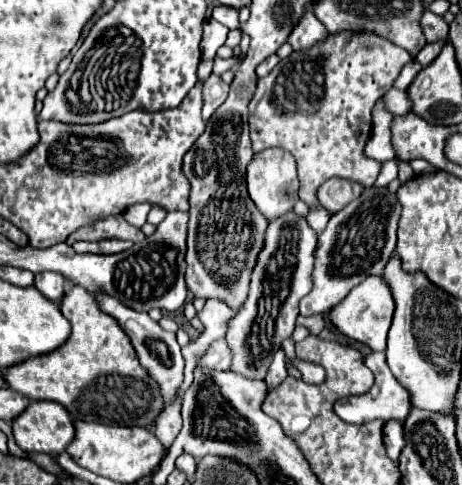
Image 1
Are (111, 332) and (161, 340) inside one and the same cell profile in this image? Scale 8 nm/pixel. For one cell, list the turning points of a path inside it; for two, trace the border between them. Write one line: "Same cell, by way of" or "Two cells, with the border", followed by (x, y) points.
Two cells, with the border (95, 295), (100, 308), (106, 314), (113, 316), (122, 327), (122, 330), (130, 337), (141, 365), (146, 368), (147, 373), (159, 384), (162, 395)

